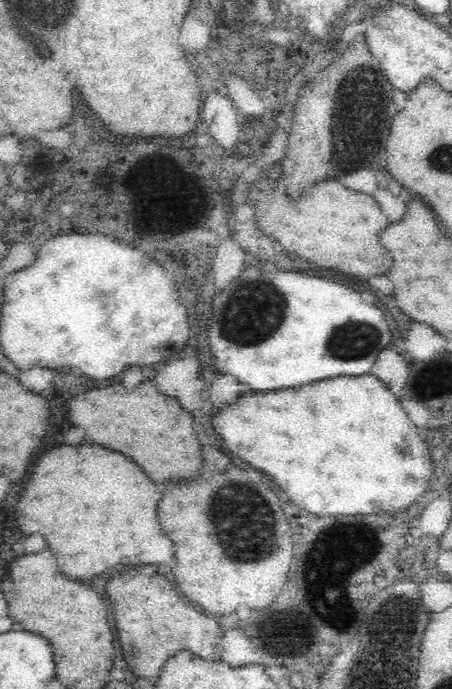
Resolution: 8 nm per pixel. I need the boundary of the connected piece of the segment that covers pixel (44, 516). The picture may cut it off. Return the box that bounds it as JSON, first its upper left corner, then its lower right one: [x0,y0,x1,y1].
[16,446,172,578]

